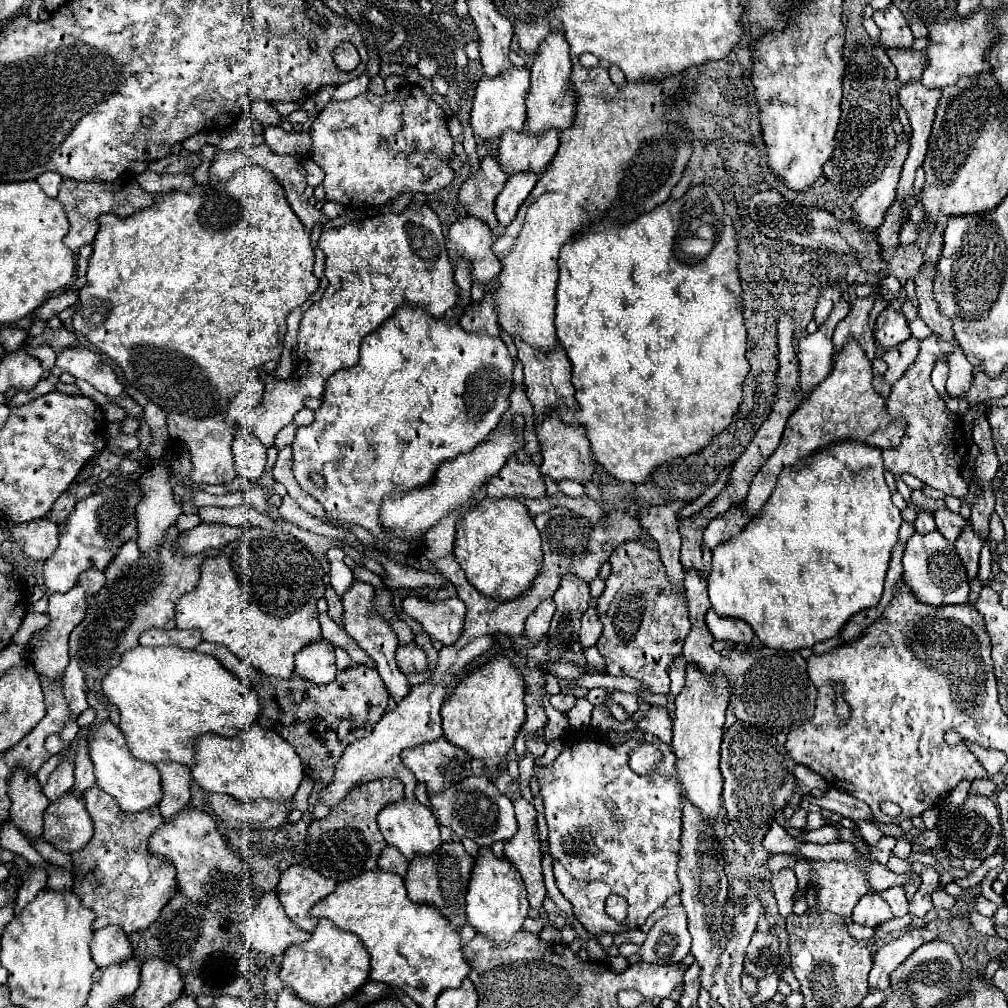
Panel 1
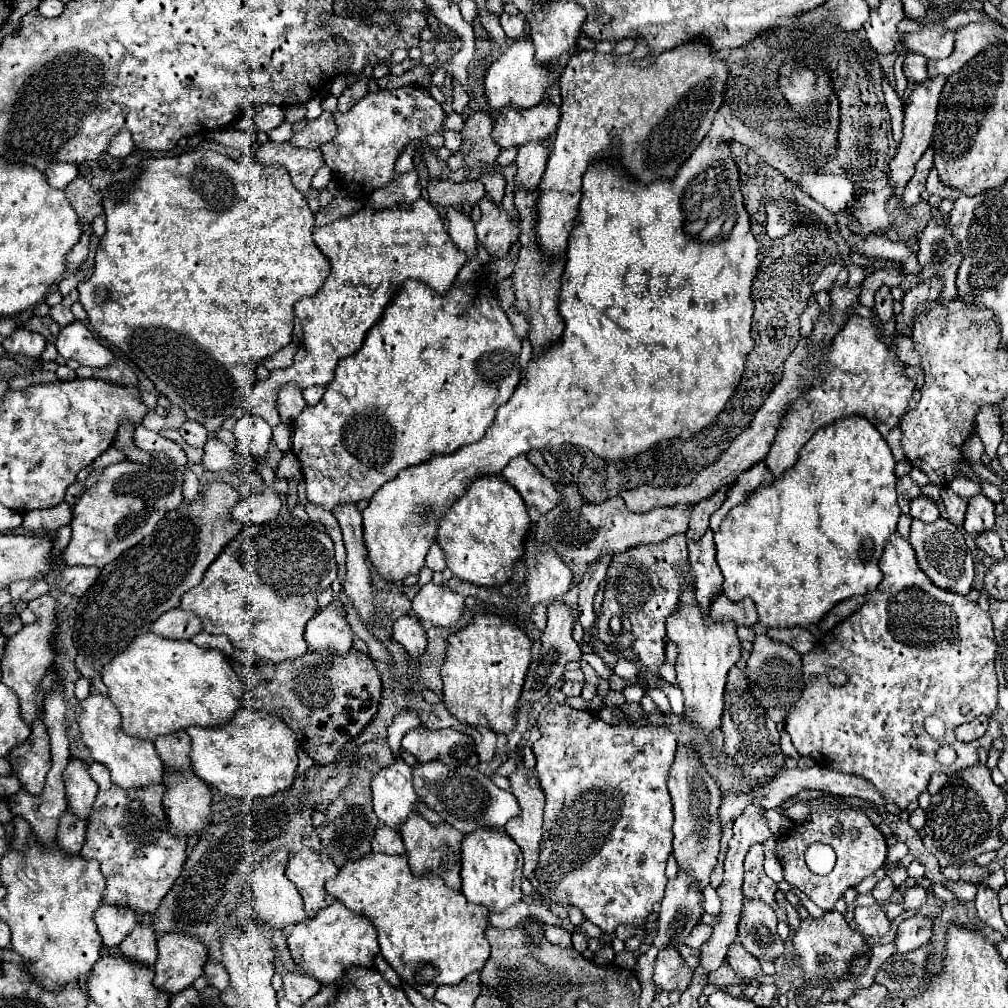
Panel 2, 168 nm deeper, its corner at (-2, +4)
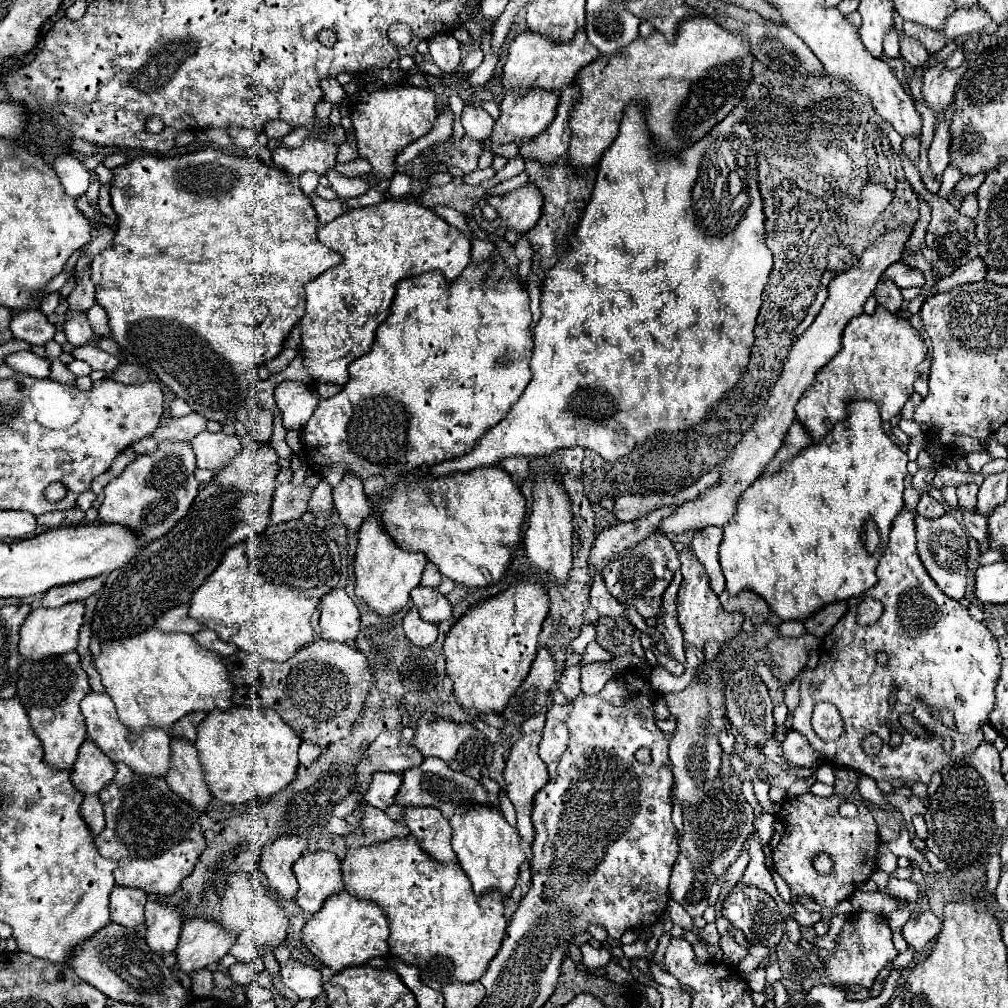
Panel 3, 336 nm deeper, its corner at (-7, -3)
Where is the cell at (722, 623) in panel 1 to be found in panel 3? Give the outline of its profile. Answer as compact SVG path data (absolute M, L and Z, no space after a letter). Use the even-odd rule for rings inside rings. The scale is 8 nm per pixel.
M725 591L723 595L719 595L719 601L721 601L721 605L723 605L723 609L725 609L727 613L739 611L739 613L743 613L745 617L749 617L749 619L753 621L753 625L761 625L761 623L765 623L767 617L769 617L769 607L767 607L767 603L765 603L759 595L755 595L755 593L751 593L751 591L743 591L743 593L735 595L735 597Z

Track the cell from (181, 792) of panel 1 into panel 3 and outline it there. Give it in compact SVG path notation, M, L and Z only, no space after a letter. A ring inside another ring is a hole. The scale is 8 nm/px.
M195 713L195 715L185 715L179 723L175 723L171 727L171 737L179 737L179 739L187 739L187 741L195 741L197 735L197 725L203 719L203 713Z

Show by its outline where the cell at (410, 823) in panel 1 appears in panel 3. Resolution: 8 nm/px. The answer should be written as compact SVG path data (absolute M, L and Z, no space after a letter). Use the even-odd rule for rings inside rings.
M377 773L371 781L371 789L365 795L365 801L381 811L387 811L391 805L395 805L395 797L401 789L403 777L397 773Z

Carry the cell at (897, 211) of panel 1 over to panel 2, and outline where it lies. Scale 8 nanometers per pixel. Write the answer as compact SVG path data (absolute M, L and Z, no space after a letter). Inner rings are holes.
M930 146L924 156L920 158L920 162L916 164L916 172L912 176L912 180L908 182L904 194L902 194L902 200L904 200L904 206L910 208L914 206L918 200L920 200L920 194L924 192L926 188L926 178L928 178L928 172L932 168L932 160L934 160L934 148Z

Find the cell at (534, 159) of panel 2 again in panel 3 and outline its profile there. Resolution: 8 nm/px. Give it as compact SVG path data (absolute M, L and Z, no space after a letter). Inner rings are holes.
M569 85L565 89L561 89L559 93L559 107L557 107L557 117L551 123L551 129L543 131L543 135L539 135L539 139L533 139L529 143L523 143L519 147L521 157L533 159L537 163L541 163L543 167L549 167L553 163L557 163L559 159L563 159L567 155L567 147L569 147L569 111L573 107L577 99L577 91L575 85Z

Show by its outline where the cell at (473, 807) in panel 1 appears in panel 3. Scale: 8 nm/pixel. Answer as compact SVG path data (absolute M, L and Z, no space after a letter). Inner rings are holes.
M427 757L419 767L413 767L403 773L403 787L399 791L397 805L415 805L415 807L435 807L443 813L445 819L451 819L457 809L467 811L475 805L487 805L487 807L497 807L497 801L489 795L489 791L481 785L481 781L461 773L461 771L451 771L441 759Z

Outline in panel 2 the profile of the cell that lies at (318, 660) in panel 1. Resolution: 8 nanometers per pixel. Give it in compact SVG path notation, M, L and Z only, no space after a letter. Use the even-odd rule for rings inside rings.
M334 600L326 608L318 610L316 616L306 624L304 634L308 648L324 654L326 650L334 654L346 654L352 648L352 630L346 622L346 608L340 600Z

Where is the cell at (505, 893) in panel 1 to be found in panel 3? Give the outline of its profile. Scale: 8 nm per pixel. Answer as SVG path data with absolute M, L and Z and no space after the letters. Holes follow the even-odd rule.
M467 811L467 815L453 815L449 823L453 827L453 851L457 853L459 865L465 871L465 875L469 877L475 895L483 895L487 891L499 891L505 897L509 897L513 887L517 885L519 867L525 861L525 853L521 849L517 831L505 821L503 813L501 811Z

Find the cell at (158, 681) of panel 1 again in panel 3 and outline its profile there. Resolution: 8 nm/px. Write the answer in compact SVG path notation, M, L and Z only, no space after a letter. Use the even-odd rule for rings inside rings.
M151 629L131 639L123 639L123 643L103 643L101 655L95 661L95 669L99 671L105 691L111 695L117 707L117 715L121 723L129 729L129 739L141 735L145 727L167 729L191 711L211 713L213 709L227 711L233 707L233 699L231 699L233 685L225 665L221 663L221 657L211 651L203 651L203 647L199 647L191 635L163 633L159 629Z

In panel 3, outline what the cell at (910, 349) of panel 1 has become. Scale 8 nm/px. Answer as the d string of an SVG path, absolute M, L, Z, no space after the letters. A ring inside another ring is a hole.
M973 259L973 261L957 267L951 275L939 279L933 287L932 292L950 291L953 287L963 285L963 283L969 283L969 281L981 281L983 277L985 277L985 263L981 259Z

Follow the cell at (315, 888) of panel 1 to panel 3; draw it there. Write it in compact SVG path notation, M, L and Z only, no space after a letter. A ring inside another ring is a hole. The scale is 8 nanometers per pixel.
M329 851L303 853L293 865L293 873L299 883L295 901L309 915L317 913L331 895L343 889L341 863L335 853Z

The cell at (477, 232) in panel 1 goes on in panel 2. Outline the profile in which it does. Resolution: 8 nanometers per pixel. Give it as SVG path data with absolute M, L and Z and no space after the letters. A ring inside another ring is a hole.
M484 196L478 204L482 210L482 218L474 226L478 242L486 246L488 254L502 258L510 250L510 246L518 240L520 228L516 220L500 204L494 204L490 198Z

